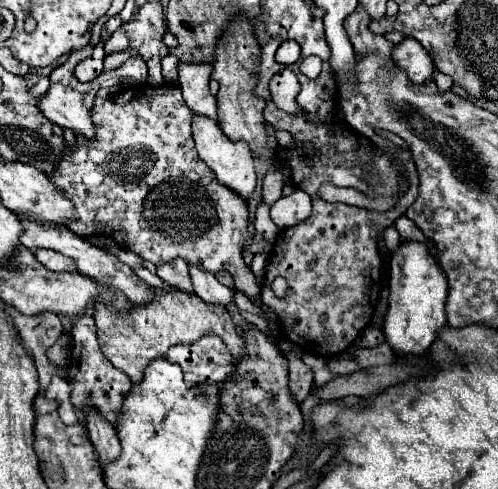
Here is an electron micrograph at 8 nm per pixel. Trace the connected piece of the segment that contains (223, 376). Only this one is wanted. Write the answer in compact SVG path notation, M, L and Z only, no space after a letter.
M204 336L192 346L178 344L176 348L170 348L166 356L168 362L180 364L188 386L200 382L226 382L228 376L236 372L236 368L228 364L230 358L232 356L228 356L228 350L218 336Z

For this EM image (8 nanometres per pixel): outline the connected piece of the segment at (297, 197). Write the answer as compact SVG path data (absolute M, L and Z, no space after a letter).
M294 190L290 196L282 196L280 200L276 200L270 208L270 218L274 220L274 224L284 230L290 228L298 222L302 222L312 210L312 202L310 196L304 190Z

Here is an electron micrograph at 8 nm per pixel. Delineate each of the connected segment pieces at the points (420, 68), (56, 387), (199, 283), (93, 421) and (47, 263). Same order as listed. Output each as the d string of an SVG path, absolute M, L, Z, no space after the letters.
M404 38L402 44L394 46L392 56L398 64L398 68L414 82L414 84L426 84L434 76L434 64L428 56L428 52L412 38Z
M52 376L52 382L50 386L44 390L44 398L46 400L58 400L58 398L64 398L64 396L70 396L70 386L68 386L68 380L64 380L62 376Z
M190 266L190 276L192 276L192 284L194 284L194 294L198 298L202 298L204 302L224 306L224 308L230 308L234 304L234 290L220 284L214 278L214 274L204 272L202 268Z
M90 412L86 418L86 428L92 440L92 446L98 454L98 464L100 470L104 472L108 464L112 464L118 456L120 456L120 440L116 430L100 416L96 416L96 412Z
M38 248L38 250L34 252L34 256L36 256L36 260L38 260L44 268L48 268L48 270L52 270L52 272L78 272L78 270L76 270L76 262L74 262L72 258L60 254L60 252L56 252L56 250Z

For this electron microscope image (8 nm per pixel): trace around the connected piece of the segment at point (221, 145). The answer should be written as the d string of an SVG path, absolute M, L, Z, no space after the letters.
M194 116L192 134L194 134L198 156L216 174L218 182L224 184L226 188L230 188L242 200L248 200L252 196L252 192L254 192L254 186L256 186L256 172L254 172L254 160L252 160L250 148L244 142L228 140L214 120L204 120L202 116Z

